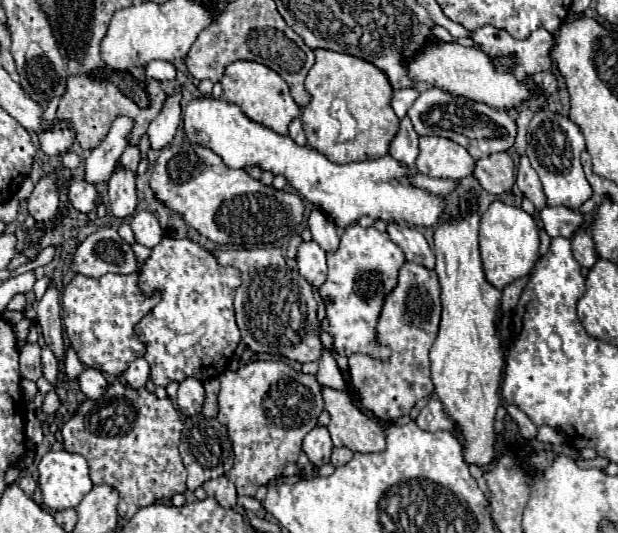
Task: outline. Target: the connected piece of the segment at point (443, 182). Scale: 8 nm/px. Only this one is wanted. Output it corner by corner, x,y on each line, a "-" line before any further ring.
412,169
410,171
410,181
416,185
416,187
422,187
422,189
426,189
426,191
430,191
430,193
436,193
436,195
446,195
446,193
450,193
452,189
454,189
454,181
450,181
450,179
432,179
432,177
428,177
428,175
422,175
420,171
416,171
416,169

